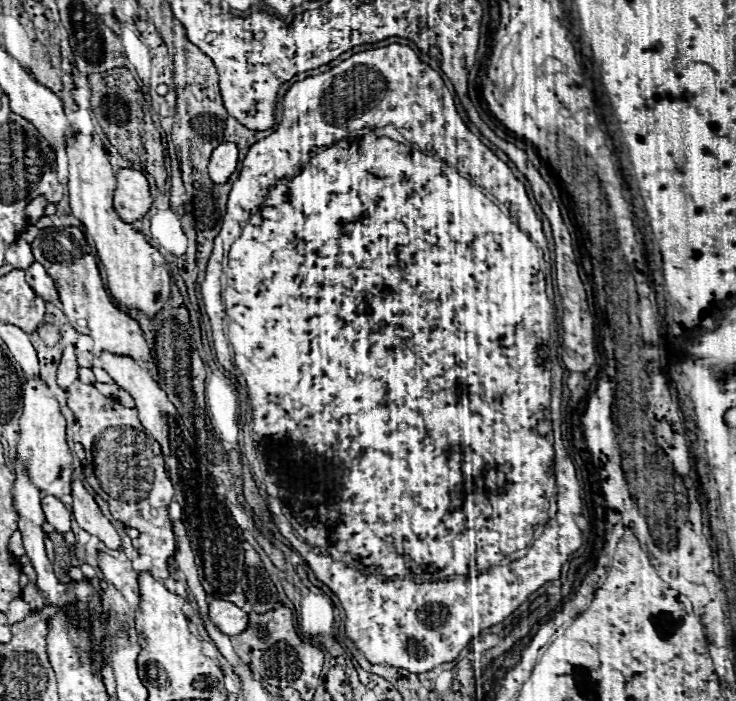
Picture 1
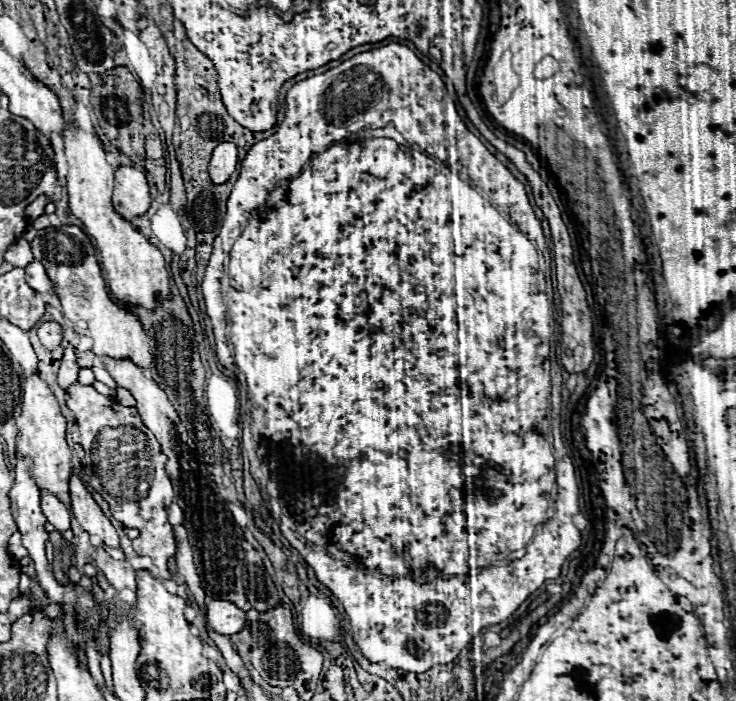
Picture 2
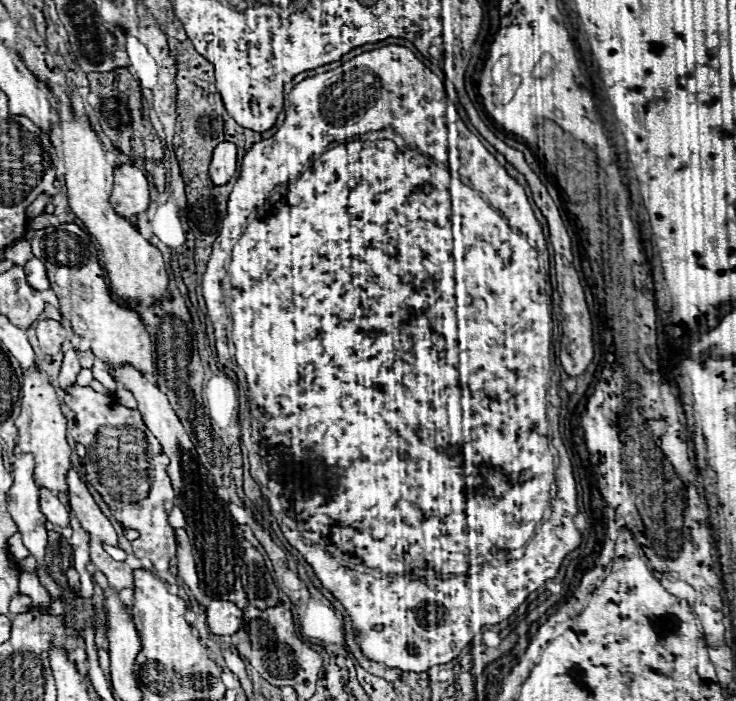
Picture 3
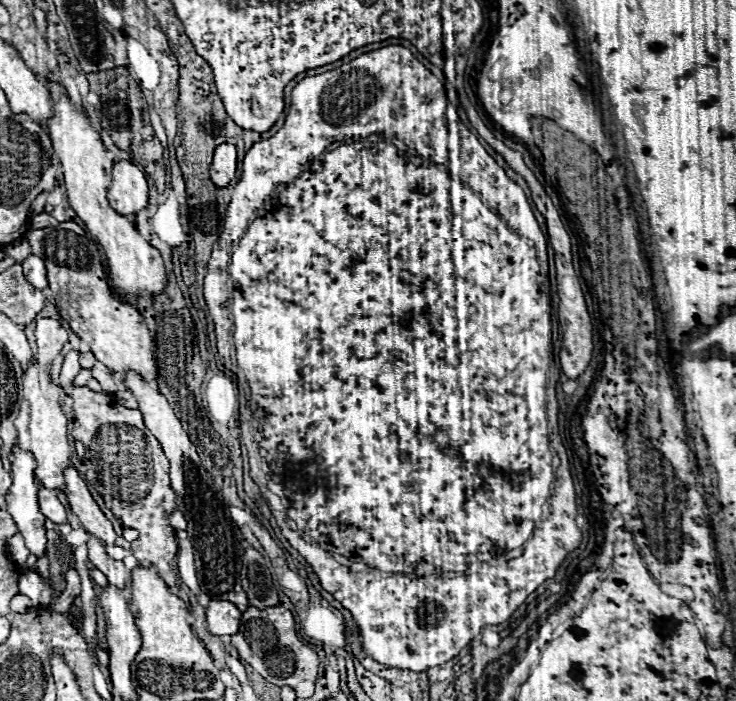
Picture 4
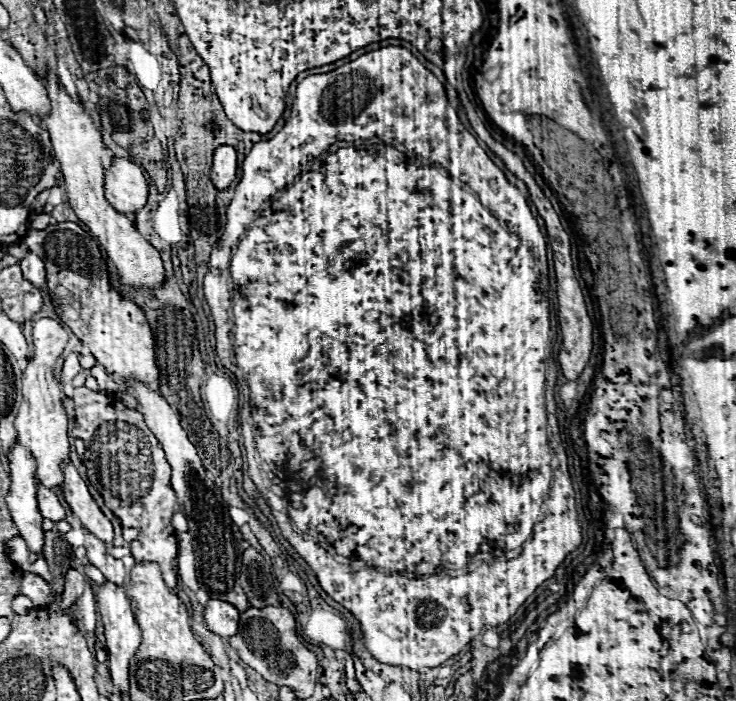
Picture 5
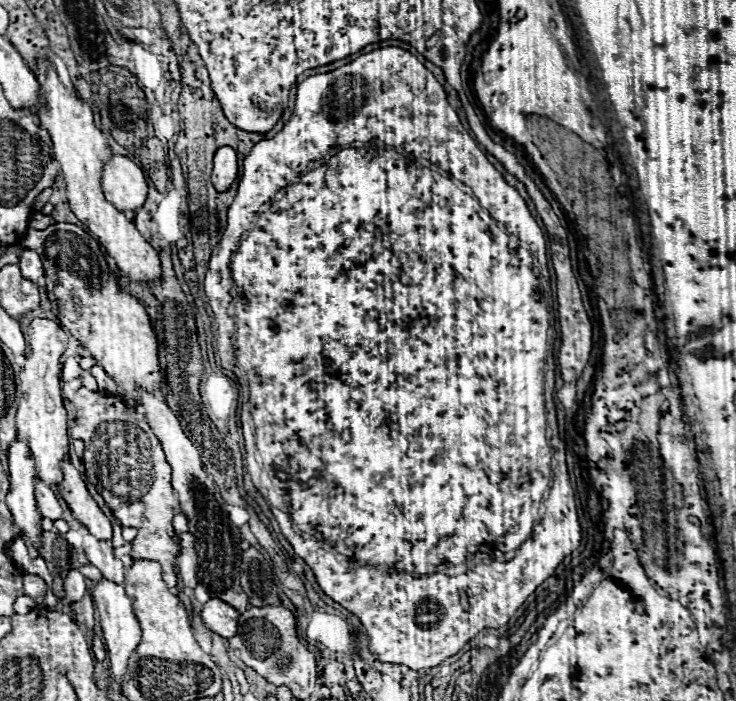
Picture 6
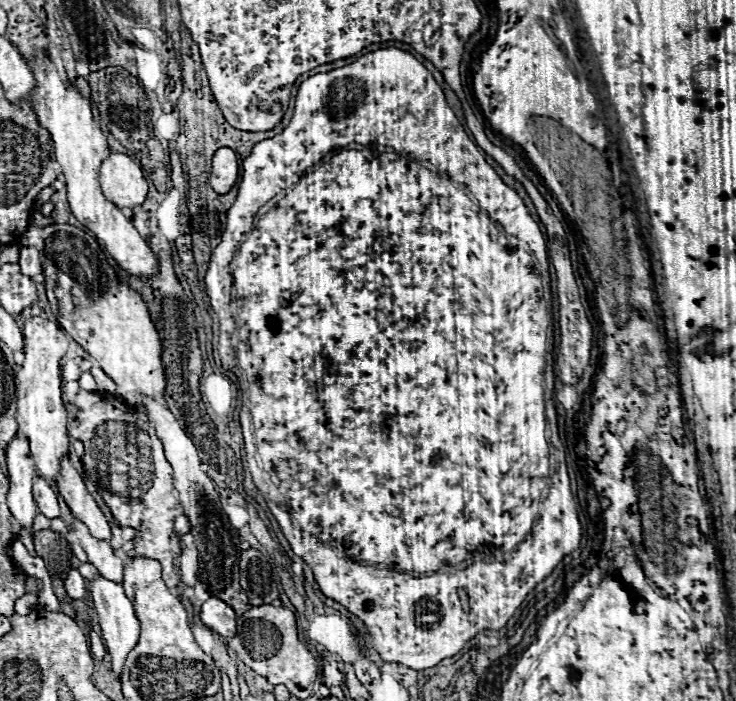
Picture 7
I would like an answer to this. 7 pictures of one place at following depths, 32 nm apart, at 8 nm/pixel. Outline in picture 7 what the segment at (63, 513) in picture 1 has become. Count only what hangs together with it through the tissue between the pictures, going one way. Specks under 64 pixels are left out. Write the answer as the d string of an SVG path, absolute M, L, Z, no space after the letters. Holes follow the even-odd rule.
M42 478L34 480L34 500L36 500L36 506L40 508L40 512L46 518L58 518L60 516L58 498L56 498L54 490L50 488L50 484L44 482Z

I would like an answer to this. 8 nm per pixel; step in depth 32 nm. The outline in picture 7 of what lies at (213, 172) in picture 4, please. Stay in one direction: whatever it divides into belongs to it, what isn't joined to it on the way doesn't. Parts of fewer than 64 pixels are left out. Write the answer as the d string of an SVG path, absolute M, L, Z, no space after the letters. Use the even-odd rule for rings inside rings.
M230 148L216 150L212 158L212 172L210 172L210 184L214 192L228 194L230 188L238 180L238 160L236 154Z

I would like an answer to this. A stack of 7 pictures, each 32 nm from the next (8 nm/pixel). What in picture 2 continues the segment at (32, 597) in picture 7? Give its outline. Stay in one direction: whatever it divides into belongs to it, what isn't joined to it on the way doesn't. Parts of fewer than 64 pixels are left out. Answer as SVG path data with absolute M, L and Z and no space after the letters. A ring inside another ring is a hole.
M18 596L18 598L14 598L14 600L10 602L10 610L8 610L8 618L10 618L10 622L14 622L16 618L20 618L22 614L28 614L28 612L32 610L30 604L32 604L32 602L30 602L26 596Z

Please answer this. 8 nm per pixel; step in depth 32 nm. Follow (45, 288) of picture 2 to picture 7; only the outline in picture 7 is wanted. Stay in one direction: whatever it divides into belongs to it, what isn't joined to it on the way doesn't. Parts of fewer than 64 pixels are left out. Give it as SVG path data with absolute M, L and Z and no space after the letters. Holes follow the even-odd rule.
M20 248L20 268L22 268L22 274L24 276L38 276L42 274L42 268L40 268L40 258L38 258L38 250L36 248Z

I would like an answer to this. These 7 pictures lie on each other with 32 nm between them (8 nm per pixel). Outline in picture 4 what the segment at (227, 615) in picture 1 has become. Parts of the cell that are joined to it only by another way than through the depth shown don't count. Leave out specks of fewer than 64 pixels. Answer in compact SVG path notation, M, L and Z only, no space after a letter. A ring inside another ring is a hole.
M210 600L206 606L206 622L208 630L216 636L232 636L238 632L242 612L224 600Z

